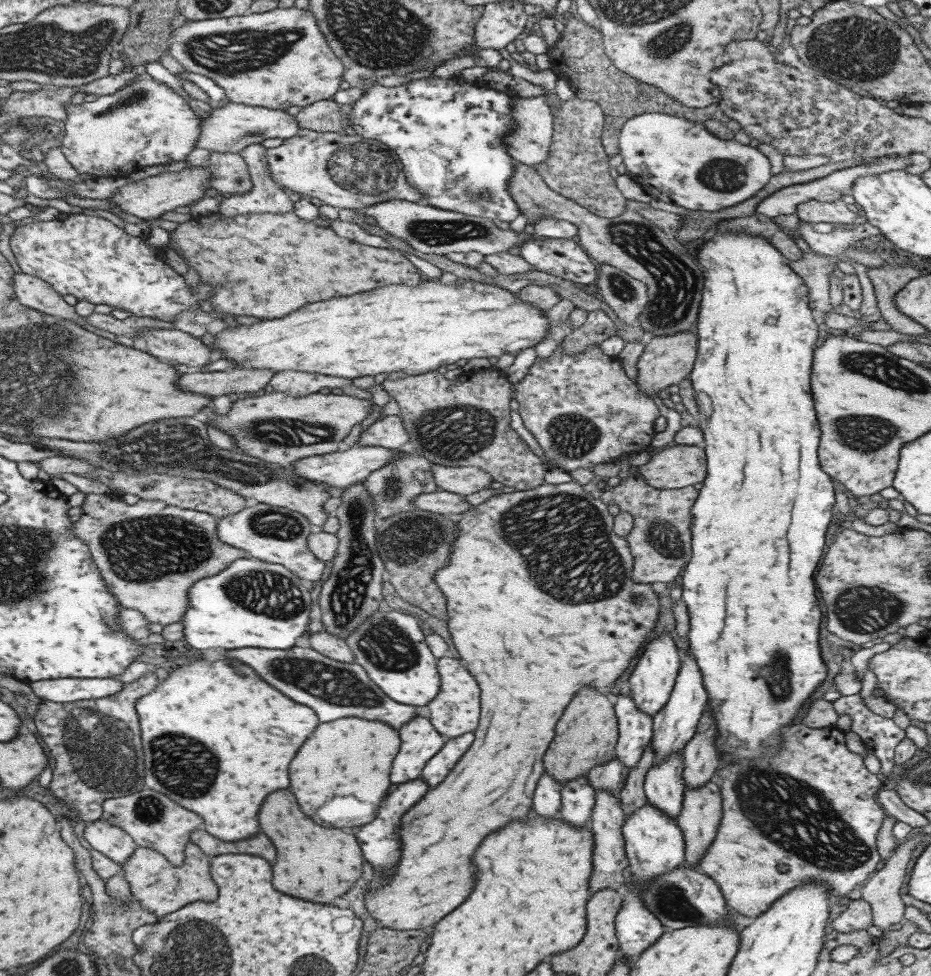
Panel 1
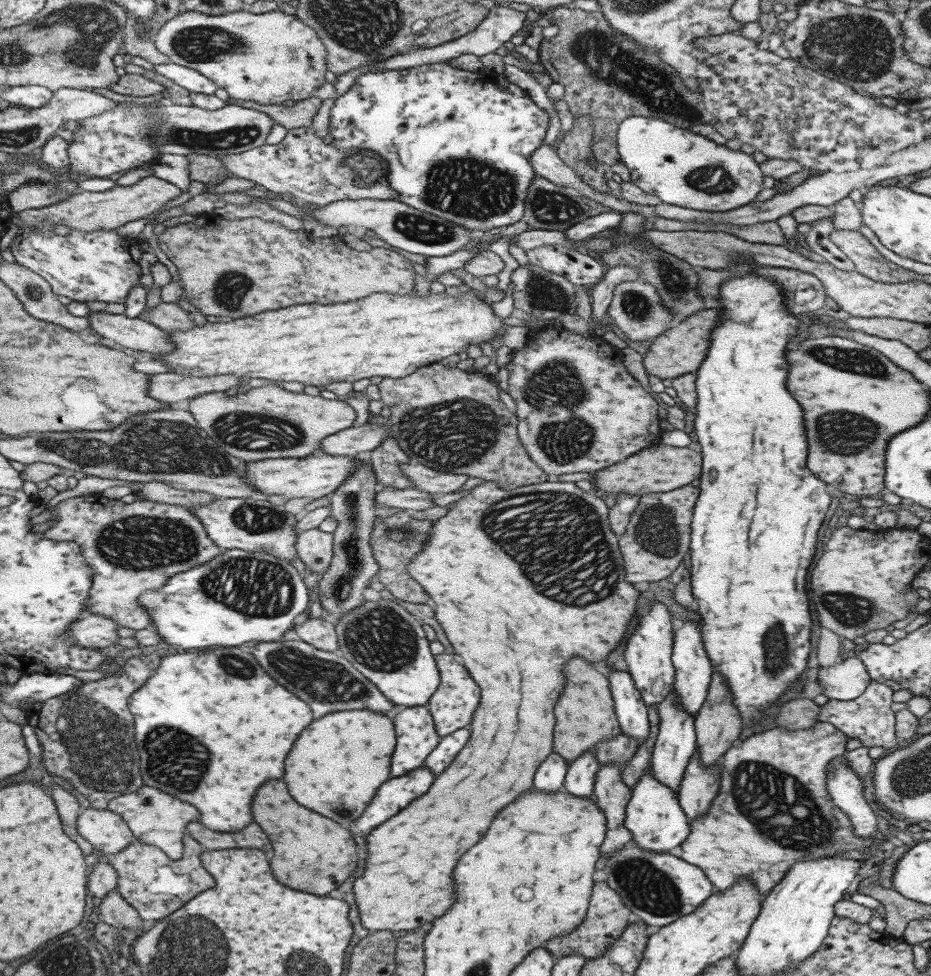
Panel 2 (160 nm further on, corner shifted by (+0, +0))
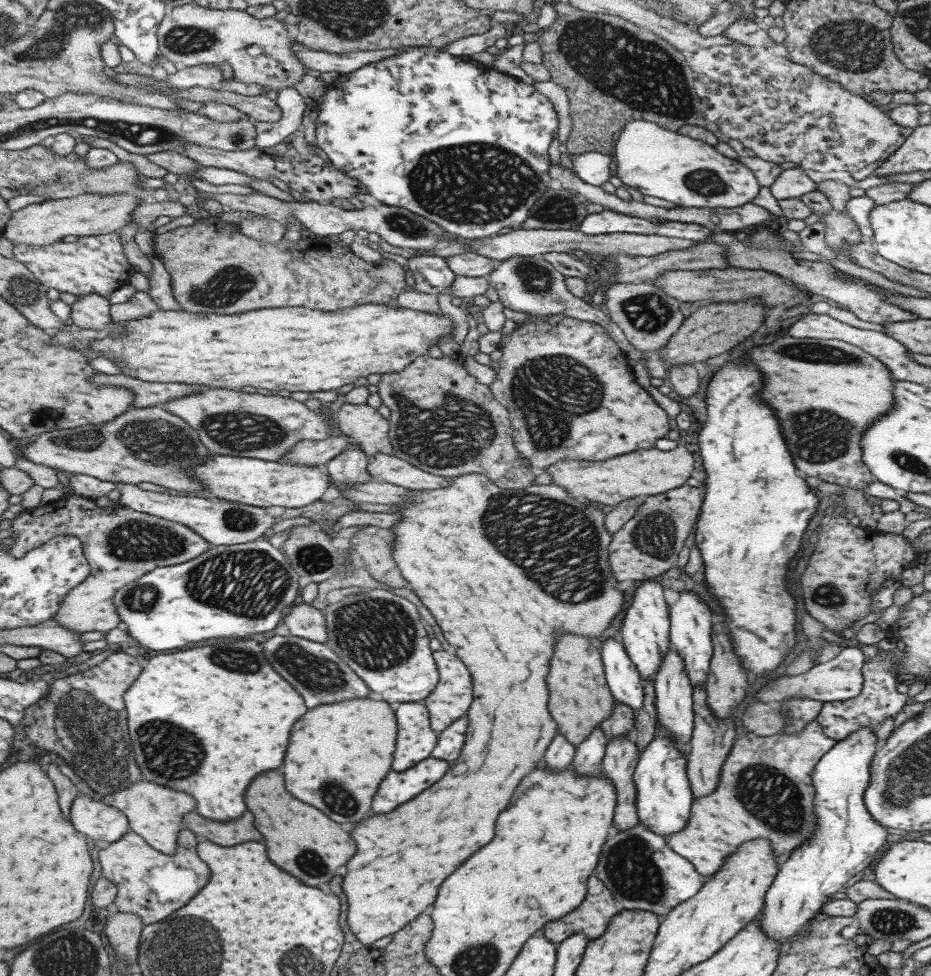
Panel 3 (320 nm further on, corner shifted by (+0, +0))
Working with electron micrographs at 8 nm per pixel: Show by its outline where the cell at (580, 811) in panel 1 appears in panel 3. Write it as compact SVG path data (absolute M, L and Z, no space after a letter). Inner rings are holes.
M599 726L592 728L581 744L574 747L574 757L571 766L578 775L588 777L600 770L604 755L606 740Z

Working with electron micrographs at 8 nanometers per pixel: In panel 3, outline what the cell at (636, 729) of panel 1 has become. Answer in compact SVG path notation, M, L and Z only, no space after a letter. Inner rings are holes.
M612 638L602 642L600 659L604 679L615 701L628 706L631 710L641 708L643 689L635 665L628 659L621 643Z

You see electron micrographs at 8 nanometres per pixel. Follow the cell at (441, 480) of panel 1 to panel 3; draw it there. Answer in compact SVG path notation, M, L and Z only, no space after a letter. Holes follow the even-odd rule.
M377 453L368 457L367 473L376 483L388 483L407 488L409 492L435 490L451 482L447 478L422 472L392 454Z

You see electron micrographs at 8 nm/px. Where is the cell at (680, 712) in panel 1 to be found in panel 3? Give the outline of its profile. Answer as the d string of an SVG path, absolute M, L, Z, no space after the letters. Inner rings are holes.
M692 591L680 592L679 600L668 608L670 646L682 656L692 688L695 685L704 686L712 655L710 632L713 615L712 605L703 604L703 600Z

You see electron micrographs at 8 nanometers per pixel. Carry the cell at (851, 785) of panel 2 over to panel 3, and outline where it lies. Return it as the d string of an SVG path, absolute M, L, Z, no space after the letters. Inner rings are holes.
M869 727L858 728L820 756L811 771L816 827L803 844L797 845L779 863L777 874L765 891L761 910L761 928L776 940L778 947L798 938L799 933L804 934L810 920L830 900L829 895L841 890L849 878L869 866L875 852L889 840L887 828L867 812L862 795L868 787L875 737Z

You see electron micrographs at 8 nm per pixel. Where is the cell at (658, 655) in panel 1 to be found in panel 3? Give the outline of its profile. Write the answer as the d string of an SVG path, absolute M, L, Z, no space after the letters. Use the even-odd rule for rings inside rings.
M643 581L633 592L629 606L623 612L623 619L619 632L621 644L628 659L635 665L641 682L653 680L666 650L671 648L669 630L668 607L664 602L662 586L655 581Z

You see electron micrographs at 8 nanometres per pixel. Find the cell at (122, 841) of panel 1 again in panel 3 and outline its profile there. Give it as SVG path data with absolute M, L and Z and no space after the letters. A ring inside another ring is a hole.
M85 794L77 796L70 813L75 828L95 841L111 844L130 831L130 820L122 810Z

